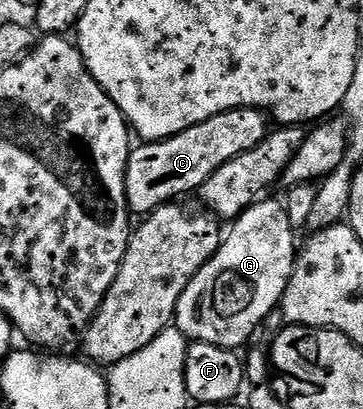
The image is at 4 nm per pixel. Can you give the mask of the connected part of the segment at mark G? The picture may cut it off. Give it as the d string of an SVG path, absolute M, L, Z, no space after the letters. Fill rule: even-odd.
M261 198L247 207L239 219L231 224L232 232L223 236L219 249L214 257L192 278L190 285L182 293L176 306L174 326L184 334L189 341L209 343L225 347L227 351L236 351L240 347L247 348L252 334L259 327L265 326L268 314L277 310L281 299L286 293L286 285L292 276L298 254L296 243L297 228L290 225L288 208L276 199Z

